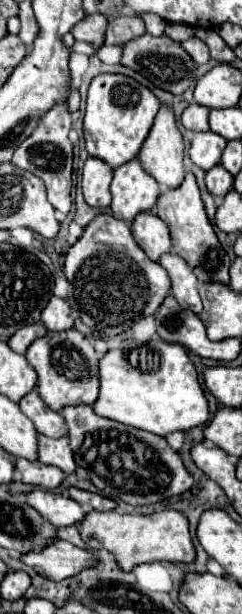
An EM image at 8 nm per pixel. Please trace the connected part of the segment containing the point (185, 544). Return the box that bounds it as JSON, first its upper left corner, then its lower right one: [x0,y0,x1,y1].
[80,509,196,571]

